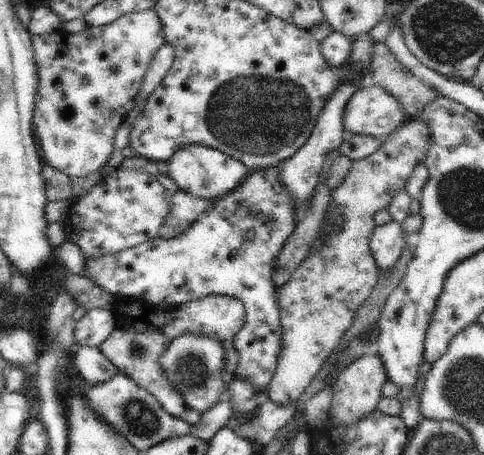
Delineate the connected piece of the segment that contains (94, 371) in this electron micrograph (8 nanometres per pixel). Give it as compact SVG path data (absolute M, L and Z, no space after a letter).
M76 346L73 354L73 366L78 369L79 376L89 385L108 382L116 373L117 368L98 350L98 347Z

